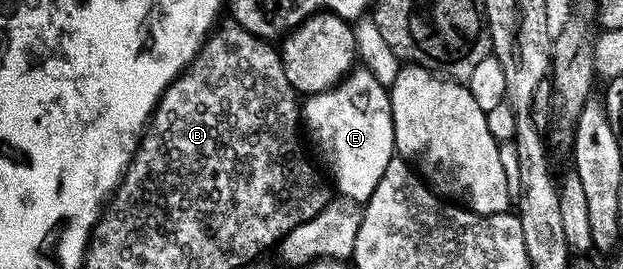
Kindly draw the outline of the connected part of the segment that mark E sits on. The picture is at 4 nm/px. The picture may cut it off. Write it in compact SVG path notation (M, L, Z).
M355 68L331 90L309 95L301 103L300 118L304 123L305 133L306 130L310 133L310 138L314 141L323 164L326 165L325 173L333 189L341 197L365 204L372 196L372 192L376 192L376 184L380 184L380 176L384 176L384 168L388 168L388 164L396 157L389 89L382 86L380 80L376 80L376 76L372 76L370 70Z

